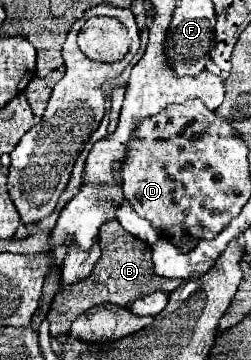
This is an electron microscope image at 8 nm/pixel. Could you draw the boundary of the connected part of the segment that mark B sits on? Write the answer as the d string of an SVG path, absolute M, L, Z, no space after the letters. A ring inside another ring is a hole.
M120 222L104 224L100 228L98 242L100 242L100 248L102 248L102 258L94 266L92 274L86 280L82 280L78 284L72 284L70 288L66 288L64 292L54 296L52 310L48 312L50 336L68 334L72 320L76 316L84 314L88 308L92 308L96 304L110 302L110 304L118 304L118 306L126 306L128 308L138 298L144 298L144 296L154 294L158 290L164 292L164 294L170 294L182 284L182 280L168 280L168 278L158 276L154 272L154 266L152 266L152 250L150 250L150 246L146 242L142 242L140 238L128 234L120 226Z

